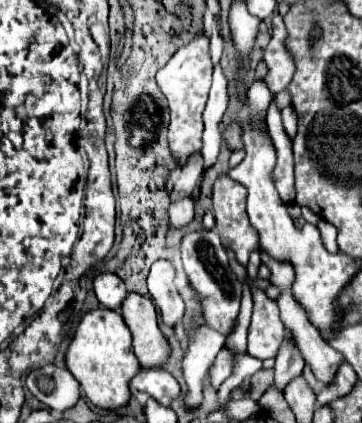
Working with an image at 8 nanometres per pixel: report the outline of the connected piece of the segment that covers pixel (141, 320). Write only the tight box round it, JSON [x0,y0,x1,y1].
[121,292,171,368]

